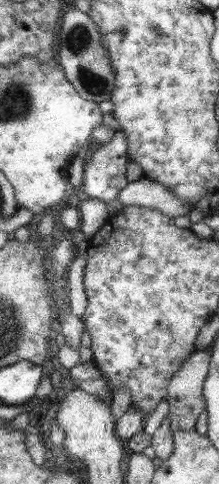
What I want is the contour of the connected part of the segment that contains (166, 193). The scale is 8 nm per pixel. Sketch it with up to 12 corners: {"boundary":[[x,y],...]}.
{"boundary":[[144,175],[118,193],[120,204],[189,215],[188,203]]}

